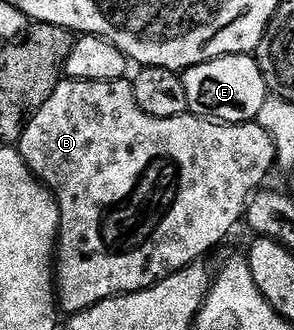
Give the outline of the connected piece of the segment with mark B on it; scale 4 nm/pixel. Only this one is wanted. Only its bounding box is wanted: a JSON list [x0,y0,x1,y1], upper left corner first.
[18,78,276,313]

